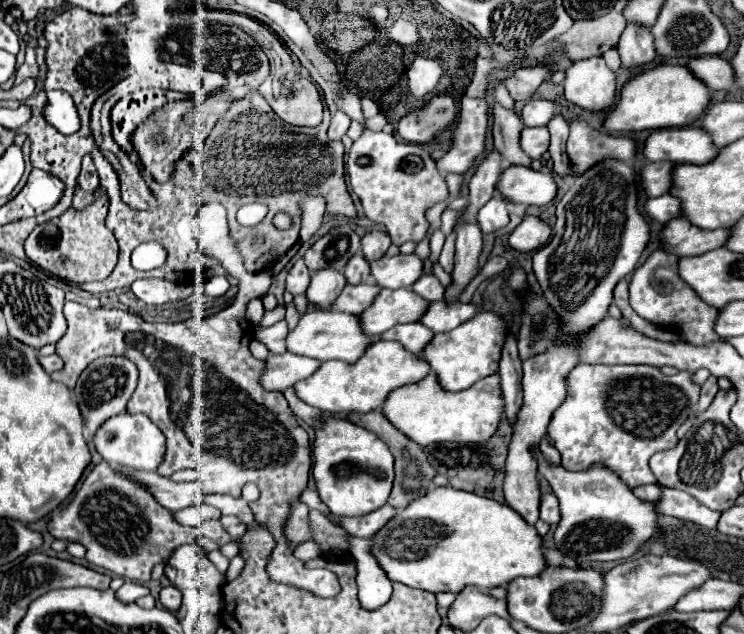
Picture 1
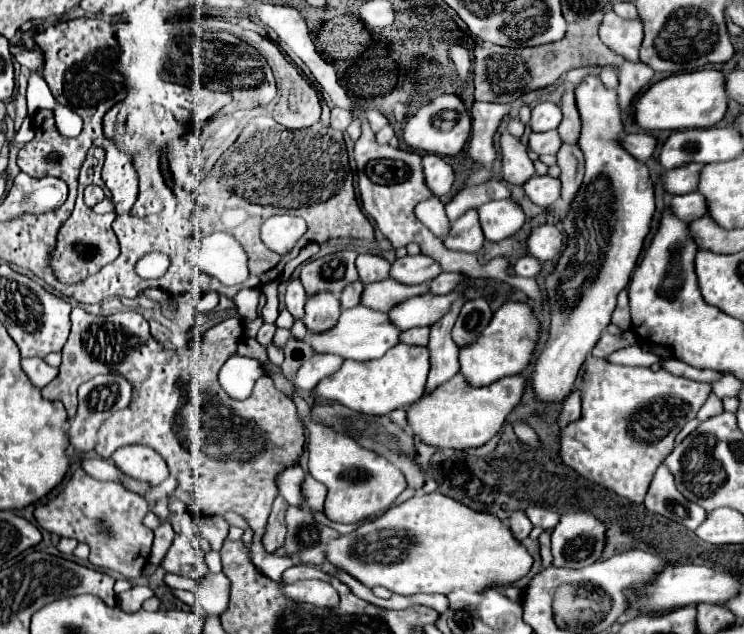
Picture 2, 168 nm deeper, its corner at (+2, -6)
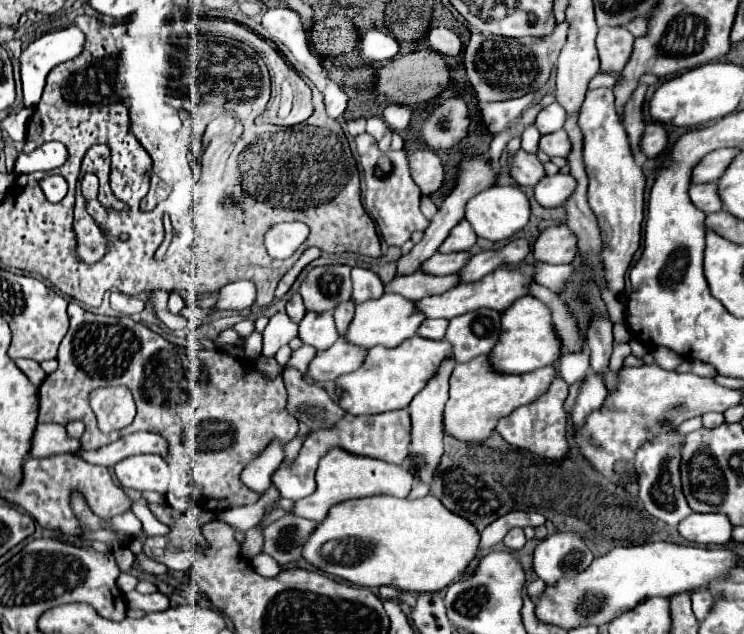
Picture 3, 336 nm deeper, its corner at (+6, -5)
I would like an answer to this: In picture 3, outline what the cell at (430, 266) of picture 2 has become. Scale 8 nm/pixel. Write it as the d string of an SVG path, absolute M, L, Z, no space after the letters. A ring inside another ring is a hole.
M454 252L454 254L434 254L426 262L422 262L420 270L432 276L444 276L444 274L454 274L454 270L462 268L462 262L470 258L468 252Z

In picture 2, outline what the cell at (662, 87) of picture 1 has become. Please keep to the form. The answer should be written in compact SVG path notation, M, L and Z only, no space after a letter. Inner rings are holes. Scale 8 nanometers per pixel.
M702 69L682 75L670 75L652 85L636 101L636 123L646 131L678 131L694 127L712 127L724 119L728 109L726 95L726 73L716 69Z

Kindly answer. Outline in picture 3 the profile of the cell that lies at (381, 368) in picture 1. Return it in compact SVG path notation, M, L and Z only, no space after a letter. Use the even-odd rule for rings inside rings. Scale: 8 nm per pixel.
M420 336L404 340L400 346L396 346L396 350L386 350L384 346L370 348L358 370L336 378L336 386L342 390L340 406L344 412L354 416L380 414L388 410L406 408L408 402L434 376L438 364L450 354L452 350L446 340L426 340Z

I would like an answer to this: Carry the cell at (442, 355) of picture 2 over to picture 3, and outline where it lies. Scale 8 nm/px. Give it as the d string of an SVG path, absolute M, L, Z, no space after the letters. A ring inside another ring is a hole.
M448 356L444 362L440 362L438 372L434 374L434 378L430 378L426 388L420 390L420 394L408 406L410 418L412 418L412 442L410 442L410 448L412 448L412 454L422 456L422 460L426 464L426 466L420 466L420 470L418 470L420 480L426 482L426 484L430 484L434 466L438 466L438 458L442 456L442 436L444 436L444 432L442 432L442 410L444 410L444 404L446 404L446 398L448 398L448 378L452 374L454 364L456 364L456 360L452 356Z

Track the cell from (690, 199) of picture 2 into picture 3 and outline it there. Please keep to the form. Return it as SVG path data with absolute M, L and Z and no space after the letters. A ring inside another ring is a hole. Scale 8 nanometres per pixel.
M706 184L706 186L690 186L688 190L690 194L690 200L692 204L702 210L704 214L710 214L710 212L718 212L722 210L722 200L718 198L718 192L716 192L716 184Z

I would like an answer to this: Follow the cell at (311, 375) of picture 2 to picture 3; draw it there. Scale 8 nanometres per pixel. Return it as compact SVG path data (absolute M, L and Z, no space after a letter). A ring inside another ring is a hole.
M334 342L328 350L318 350L316 358L310 362L306 376L314 382L336 380L340 374L352 372L362 364L366 350L358 350L358 346L350 346L348 342Z

